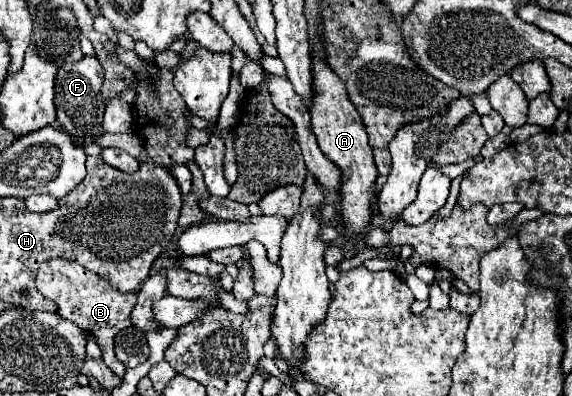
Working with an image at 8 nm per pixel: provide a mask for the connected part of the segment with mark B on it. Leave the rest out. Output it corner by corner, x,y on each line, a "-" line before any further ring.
55,258
55,260
47,260
45,264
39,266
37,278
35,278
37,290
45,296
51,298
59,310
57,314
63,316
65,320
75,322
79,328
83,328
85,332
93,334
103,350
103,360
107,364
107,368
123,380
125,376
125,366
115,358
113,352
113,336
131,326
131,310
137,304
137,294
119,294
115,288
107,286
107,282
99,280
97,274
91,274
89,270
83,270
83,266
75,264
75,262
67,262
65,258

